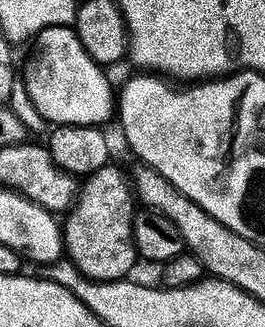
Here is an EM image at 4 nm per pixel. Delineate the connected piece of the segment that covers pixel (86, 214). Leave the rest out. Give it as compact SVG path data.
M109 164L83 179L76 205L62 222L64 254L76 271L92 284L120 284L138 263L134 224L138 199L133 186L116 164Z

